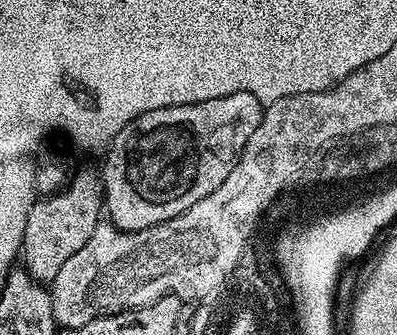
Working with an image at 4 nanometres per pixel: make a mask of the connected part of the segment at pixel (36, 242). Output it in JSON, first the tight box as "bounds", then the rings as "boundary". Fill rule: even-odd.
{"bounds":[21,171,104,285],"boundary":[[[82,171],[73,176],[61,191],[55,191],[39,198],[28,215],[28,225],[24,229],[21,258],[26,258],[25,270],[43,285],[53,284],[56,273],[68,262],[72,253],[80,250],[80,245],[92,237],[92,229],[104,215],[104,191],[99,186],[97,174]]]}

